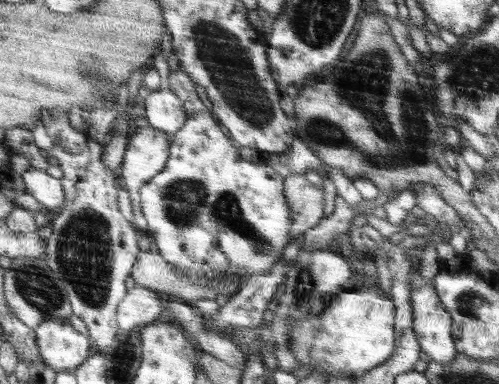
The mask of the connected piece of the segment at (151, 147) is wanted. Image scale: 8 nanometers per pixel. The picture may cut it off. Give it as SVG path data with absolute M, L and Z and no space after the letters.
M151 126L133 131L130 135L127 148L125 148L122 164L119 168L117 176L121 181L122 188L126 189L131 196L131 206L133 210L134 226L144 232L147 232L147 220L141 210L141 197L139 196L139 188L151 181L151 178L163 170L165 163L169 158L169 144L171 144L172 135L163 130L156 130Z

